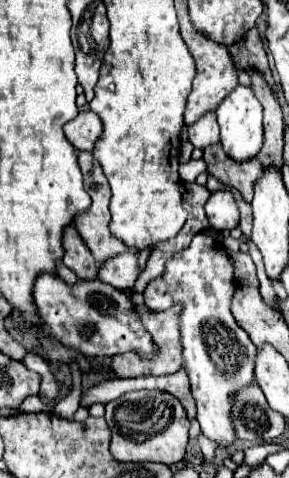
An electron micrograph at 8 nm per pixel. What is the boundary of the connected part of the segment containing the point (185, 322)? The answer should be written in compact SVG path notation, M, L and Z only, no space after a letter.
M200 232L192 238L190 246L166 262L162 276L152 280L144 290L144 304L154 310L170 308L174 302L182 302L180 332L184 346L184 368L190 376L192 396L198 408L198 422L202 432L216 440L220 446L230 446L236 440L234 426L230 422L228 396L254 378L256 346L248 334L236 324L230 314L230 298L236 288L232 264L226 258L220 240Z

